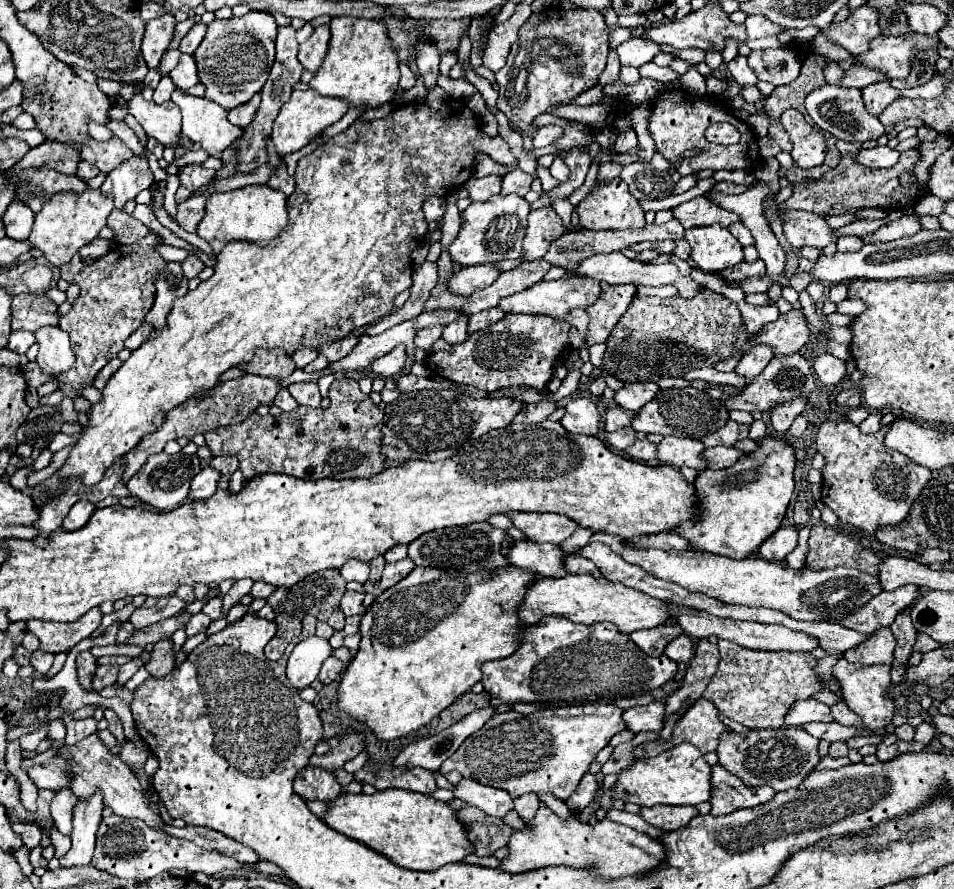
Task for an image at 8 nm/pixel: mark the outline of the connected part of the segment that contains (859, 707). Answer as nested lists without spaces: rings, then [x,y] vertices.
[[[841,657],[833,665],[831,675],[841,685],[843,701],[849,705],[851,711],[855,711],[861,717],[861,721],[869,729],[883,729],[891,723],[895,707],[893,707],[893,701],[885,697],[885,689],[891,683],[891,665],[855,665],[855,663],[849,663],[845,657]]]

